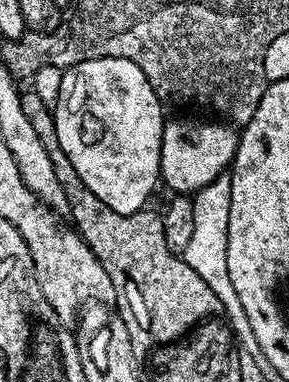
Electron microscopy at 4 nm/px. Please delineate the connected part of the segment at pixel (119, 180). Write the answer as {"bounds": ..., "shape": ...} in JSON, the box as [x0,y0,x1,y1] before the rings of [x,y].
{"bounds":[54,58,166,214],"shape":[[[98,58],[73,64],[64,72],[64,85],[54,105],[58,142],[66,150],[66,158],[78,170],[78,178],[110,210],[118,214],[134,214],[152,196],[160,180],[160,151],[166,117],[162,102],[154,94],[146,74],[126,58]]]}

